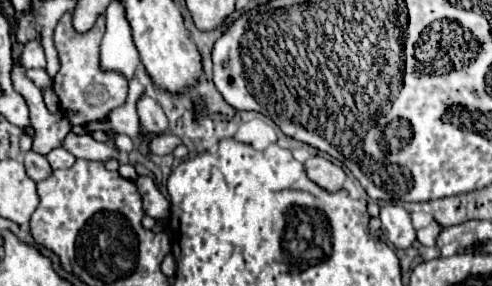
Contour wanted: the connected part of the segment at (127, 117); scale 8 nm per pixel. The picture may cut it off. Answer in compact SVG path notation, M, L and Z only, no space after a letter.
M134 78L130 82L130 88L128 88L126 104L120 106L120 108L114 108L106 122L102 122L102 124L100 122L92 122L92 124L88 124L84 128L86 130L102 128L102 130L108 130L108 132L128 134L134 142L140 142L142 140L142 128L140 128L140 118L138 118L138 112L136 112L136 104L138 104L138 98L142 96L142 92L144 92L144 88Z

